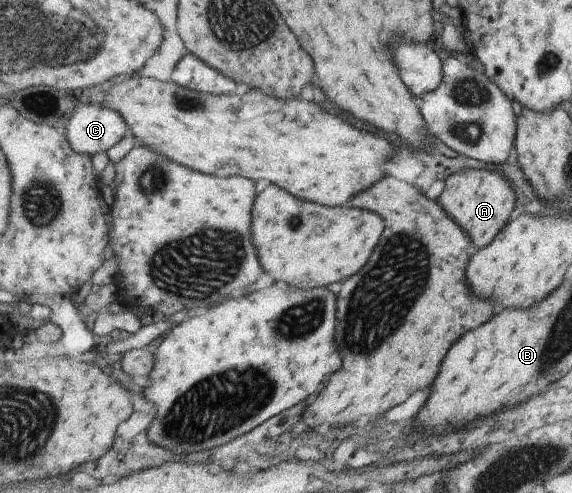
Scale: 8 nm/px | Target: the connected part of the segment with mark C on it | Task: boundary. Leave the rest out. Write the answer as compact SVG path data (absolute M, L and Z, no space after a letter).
M82 100L70 115L63 132L74 152L93 156L107 152L130 130L120 111Z

